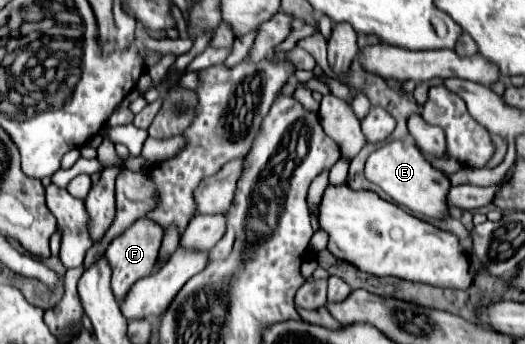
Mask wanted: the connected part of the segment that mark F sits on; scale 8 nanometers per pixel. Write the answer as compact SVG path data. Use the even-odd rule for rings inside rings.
M138 219L118 239L114 239L114 243L108 245L106 259L112 267L112 293L118 301L122 301L128 295L128 291L138 279L148 277L152 273L160 243L162 243L162 227L158 227L156 223L150 223L148 219Z

